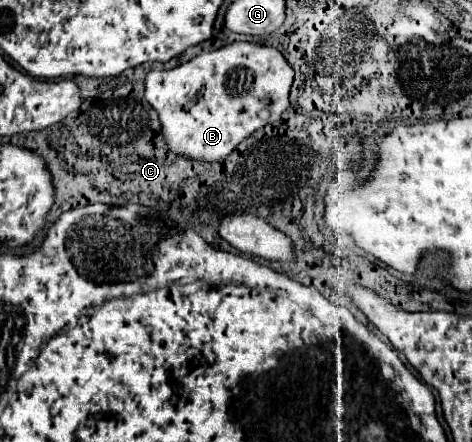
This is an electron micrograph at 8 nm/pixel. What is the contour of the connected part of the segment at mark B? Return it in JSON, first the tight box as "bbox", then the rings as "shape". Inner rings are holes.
{"bbox":[144,43,292,163],"shape":[[[232,43],[174,69],[148,71],[144,97],[160,115],[162,137],[170,153],[216,163],[228,157],[236,143],[282,117],[290,107],[292,79],[292,67],[274,47]]]}

